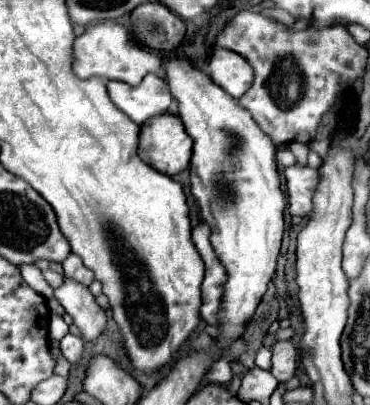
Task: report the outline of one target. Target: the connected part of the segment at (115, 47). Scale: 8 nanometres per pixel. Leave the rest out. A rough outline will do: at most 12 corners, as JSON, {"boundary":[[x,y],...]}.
{"boundary":[[95,23],[75,39],[73,69],[137,85],[165,77],[157,53],[139,49],[117,23]]}

